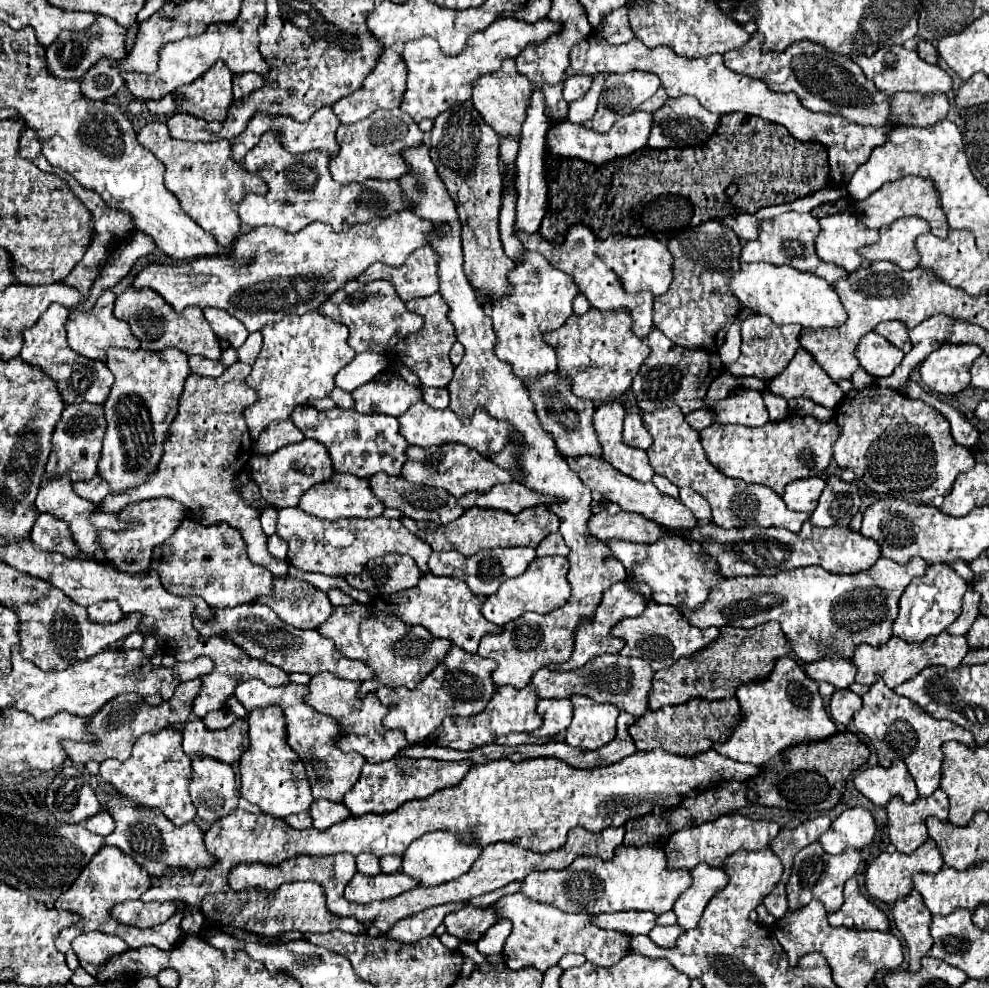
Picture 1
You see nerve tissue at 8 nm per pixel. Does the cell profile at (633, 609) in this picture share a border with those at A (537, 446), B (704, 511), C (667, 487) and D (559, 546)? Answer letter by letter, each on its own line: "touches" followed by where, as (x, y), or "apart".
A: touches (579, 623)
B: apart
C: apart
D: apart

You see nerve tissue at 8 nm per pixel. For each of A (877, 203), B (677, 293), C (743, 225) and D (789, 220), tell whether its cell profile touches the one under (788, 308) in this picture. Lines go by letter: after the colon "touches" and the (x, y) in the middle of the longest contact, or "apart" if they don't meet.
A: apart
B: touches (730, 288)
C: apart
D: touches (789, 266)

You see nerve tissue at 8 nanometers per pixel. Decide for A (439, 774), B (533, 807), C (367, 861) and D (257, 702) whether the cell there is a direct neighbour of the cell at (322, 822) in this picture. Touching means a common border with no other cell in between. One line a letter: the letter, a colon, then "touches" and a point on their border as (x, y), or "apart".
A: touches (347, 808)
B: touches (331, 825)
C: apart
D: touches (328, 799)

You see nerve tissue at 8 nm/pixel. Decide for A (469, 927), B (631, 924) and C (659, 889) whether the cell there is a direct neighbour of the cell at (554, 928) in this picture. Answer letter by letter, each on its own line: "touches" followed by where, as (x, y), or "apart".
A: touches (494, 910)
B: touches (606, 928)
C: touches (552, 905)

